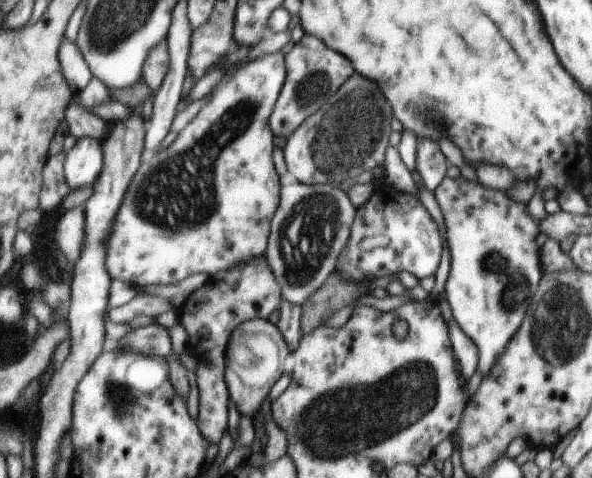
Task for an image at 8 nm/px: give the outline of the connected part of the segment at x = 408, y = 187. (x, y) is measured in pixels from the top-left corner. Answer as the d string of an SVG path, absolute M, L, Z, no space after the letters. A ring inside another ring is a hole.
M388 145L385 149L383 167L385 168L384 183L395 187L401 193L409 193L417 198L417 186L411 173L403 164L395 146Z

